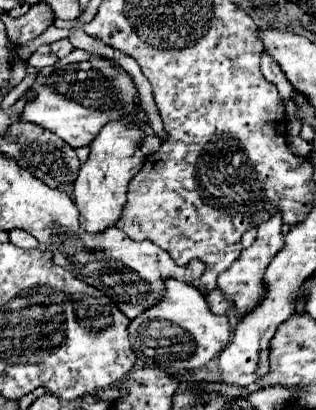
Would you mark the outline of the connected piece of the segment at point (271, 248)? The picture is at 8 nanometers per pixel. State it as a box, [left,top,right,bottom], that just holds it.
[218,214,284,318]

